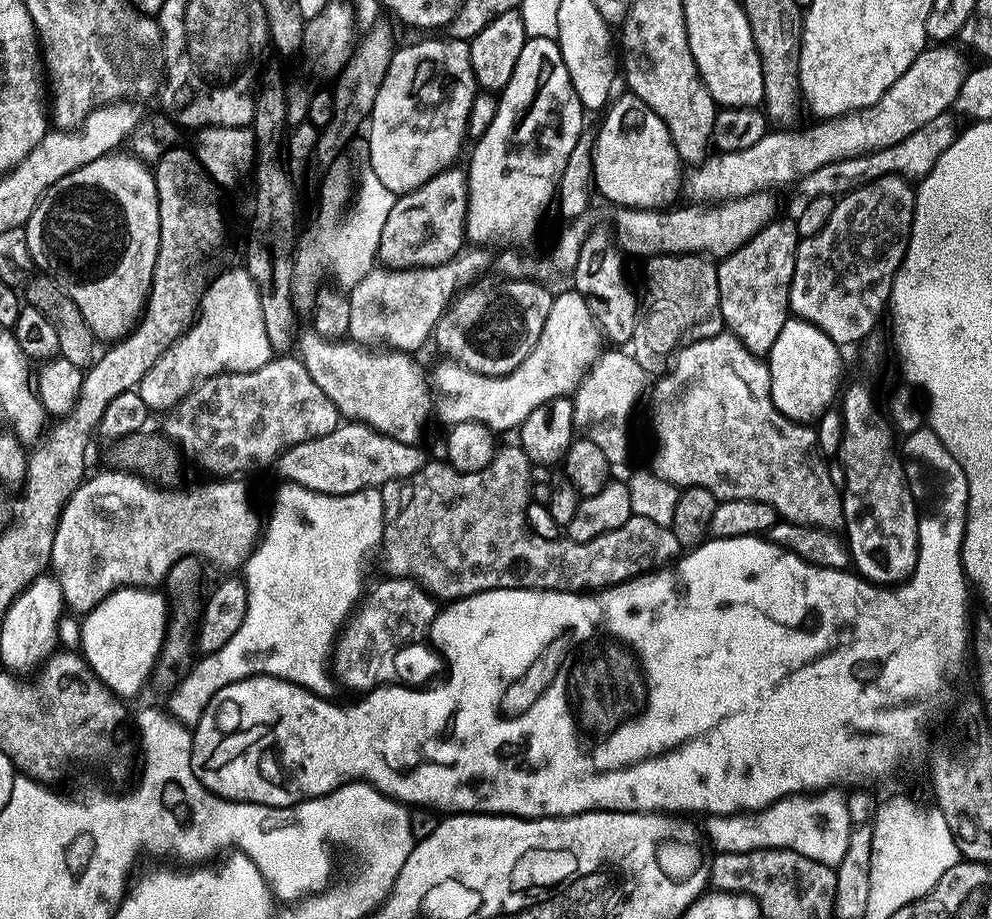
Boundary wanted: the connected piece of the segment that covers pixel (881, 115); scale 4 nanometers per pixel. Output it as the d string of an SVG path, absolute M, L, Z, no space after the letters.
M928 46L924 51L910 62L910 70L878 98L870 106L861 108L858 112L847 112L844 116L833 116L821 119L818 124L804 129L802 132L796 130L769 130L754 146L737 152L716 152L709 155L708 159L695 165L686 176L686 192L692 195L691 199L703 202L709 206L726 200L737 200L742 196L749 196L754 192L762 192L769 189L770 184L792 184L797 183L798 178L826 166L830 162L838 162L855 156L865 156L867 152L877 152L883 148L894 146L894 142L902 142L914 130L926 126L926 122L934 122L934 118L945 115L955 105L958 94L962 90L962 82L970 71L970 64L964 61L964 56L956 46Z

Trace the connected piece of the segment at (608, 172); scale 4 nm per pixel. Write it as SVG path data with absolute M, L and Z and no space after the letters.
M629 92L622 93L611 101L605 109L606 114L600 130L596 130L592 149L592 176L595 191L600 193L617 207L660 210L673 205L679 192L682 192L684 170L673 139L654 110L650 110L646 102Z

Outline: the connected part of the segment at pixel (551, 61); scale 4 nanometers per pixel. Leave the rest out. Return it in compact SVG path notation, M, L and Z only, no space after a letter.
M529 36L527 42L522 46L522 54L518 54L518 66L514 66L514 74L510 74L510 82L506 82L506 86L499 93L496 101L496 113L494 114L494 122L490 122L490 126L475 141L476 145L472 148L472 161L466 167L466 175L468 178L468 227L466 236L473 245L490 246L488 244L498 244L501 249L511 249L513 246L526 246L532 240L532 235L536 232L536 227L540 224L540 219L544 216L544 211L548 208L548 203L553 203L554 197L557 195L560 187L560 179L566 170L566 164L570 162L570 154L574 150L574 146L578 142L578 138L586 131L584 124L584 116L586 109L575 93L574 83L571 81L570 73L563 62L562 50L556 40L550 38L538 38L537 36Z

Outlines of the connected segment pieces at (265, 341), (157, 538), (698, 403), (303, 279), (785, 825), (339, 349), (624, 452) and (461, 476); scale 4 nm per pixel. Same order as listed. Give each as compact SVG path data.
M247 267L232 268L221 274L217 280L213 279L204 290L204 297L200 299L200 311L196 313L196 321L191 328L179 336L172 345L146 370L138 391L142 402L153 413L167 413L186 394L190 394L200 381L216 376L220 372L249 372L266 366L274 358L270 338L266 338L266 322L262 318L262 306L258 298L258 288L254 286L254 278L250 278Z
M123 470L115 471L116 472L100 472L97 476L89 475L84 479L78 486L78 490L74 490L74 494L66 502L66 506L62 510L60 521L56 527L50 572L51 575L56 577L56 582L64 595L64 603L69 613L87 614L90 610L94 610L94 606L98 606L98 602L102 602L110 593L116 592L119 588L155 589L157 586L165 583L168 571L174 564L187 556L197 557L204 562L209 560L210 563L217 564L220 568L239 569L244 561L252 555L252 549L256 547L262 535L262 516L260 520L259 514L256 513L255 506L252 505L251 498L248 497L248 488L243 484L243 479L216 478L211 481L213 484L200 484L197 488L190 488L186 492L172 492L176 490L152 485L144 480L143 477L137 476L133 472L125 472Z
M725 330L718 333L714 338L693 340L685 343L671 361L670 369L657 380L660 381L657 384L655 381L650 388L650 400L652 396L652 428L656 431L656 457L653 458L652 465L650 465L652 472L666 482L676 485L680 490L685 488L705 488L710 490L710 494L714 494L717 501L750 499L768 503L774 508L781 521L804 524L806 527L822 528L835 534L843 529L844 501L842 492L838 487L837 481L836 484L832 481L832 476L828 473L828 468L824 465L824 460L820 457L819 450L816 449L815 427L807 424L798 424L778 411L770 394L770 374L768 373L767 363L761 357L755 356L750 350L746 350L746 346L742 346L742 342L737 336L733 336L731 332Z
M355 137L351 143L336 157L335 160L329 163L329 168L320 190L320 206L318 208L318 216L314 224L299 233L296 241L296 251L292 257L292 305L298 309L299 315L304 318L311 317L312 309L316 307L316 296L325 287L327 280L333 280L335 287L340 290L350 290L354 286L358 286L358 282L362 282L362 278L366 278L366 274L372 271L377 263L380 255L380 242L382 229L386 224L386 218L389 217L390 210L393 209L393 204L396 201L396 194L383 185L378 179L378 174L374 173L372 163L369 160L369 144L365 137Z
M828 786L811 794L793 794L768 807L731 816L708 816L708 840L721 852L753 852L759 848L789 848L819 864L837 865L842 861L853 824L847 814L845 793Z
M311 330L299 333L298 352L304 361L306 370L313 374L319 373L320 356L332 356L328 360L328 365L324 368L324 373L319 373L318 379L322 390L332 400L332 408L339 415L341 412L344 415L343 419L345 421L368 424L374 430L378 430L398 442L416 444L419 441L420 431L423 430L424 423L428 420L428 415L431 412L433 415L434 412L434 392L430 387L429 373L428 376L424 373L424 368L416 361L417 357L415 355L395 350L368 351L355 342L324 340L320 335Z
M624 350L605 351L600 359L593 364L592 368L584 375L580 385L576 388L571 397L574 406L574 424L577 429L584 428L583 435L594 442L594 446L602 449L602 454L606 454L609 465L616 466L628 456L628 423L632 420L632 411L636 408L636 403L640 399L645 399L646 389L650 384L649 373L638 366L636 359Z
M518 446L501 447L490 466L477 472L459 472L451 464L440 460L433 464L432 461L426 462L414 474L401 480L391 480L382 486L382 562L390 562L392 568L398 570L398 578L416 581L437 601L451 602L499 588L537 588L543 592L587 594L632 580L642 572L663 568L681 555L680 543L671 527L635 515L618 526L618 530L610 530L610 534L602 534L585 544L567 538L540 538L527 522L528 491L532 488L533 469L528 456Z

